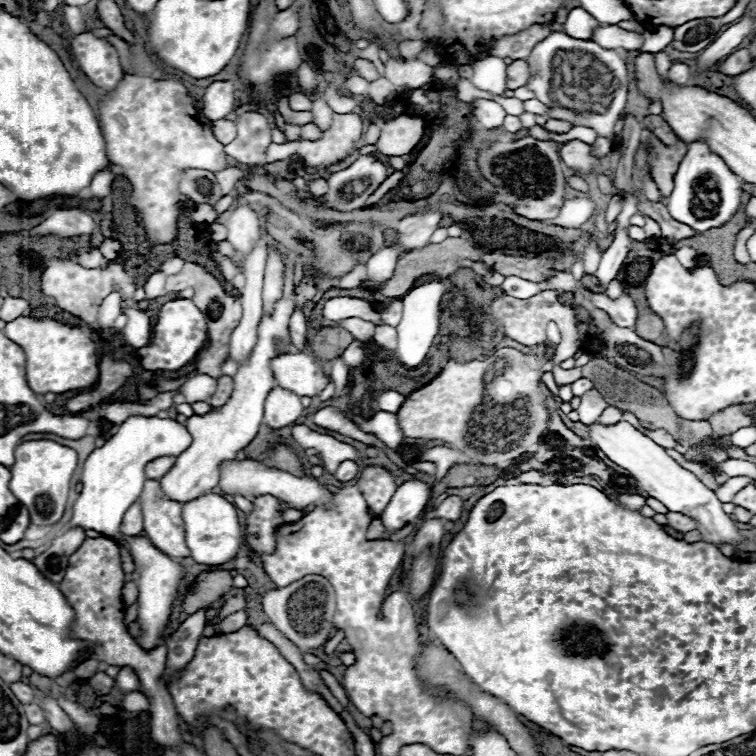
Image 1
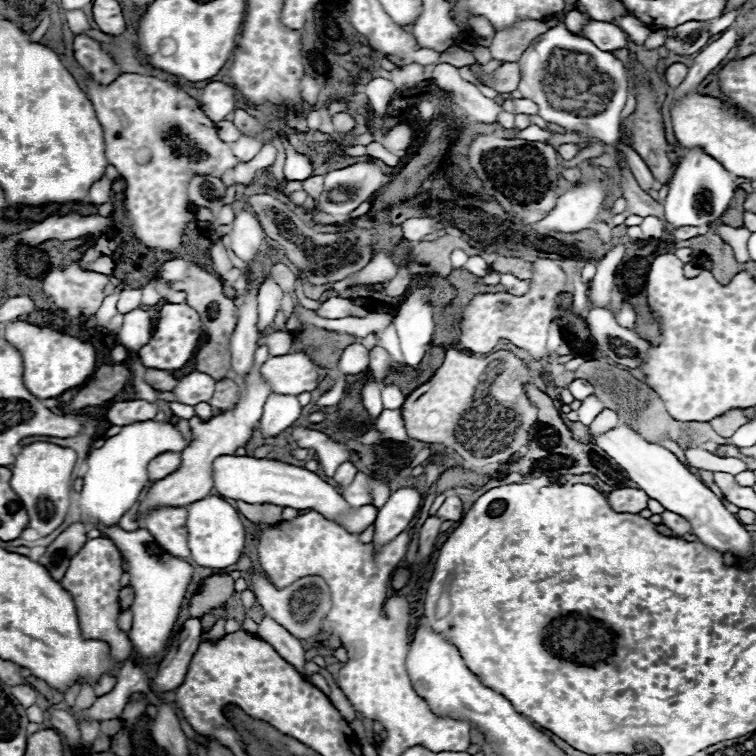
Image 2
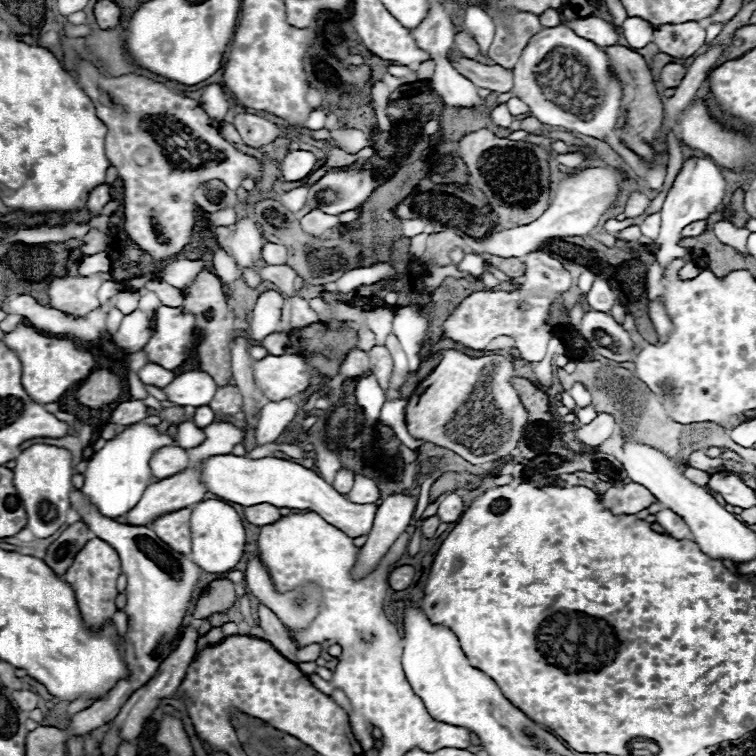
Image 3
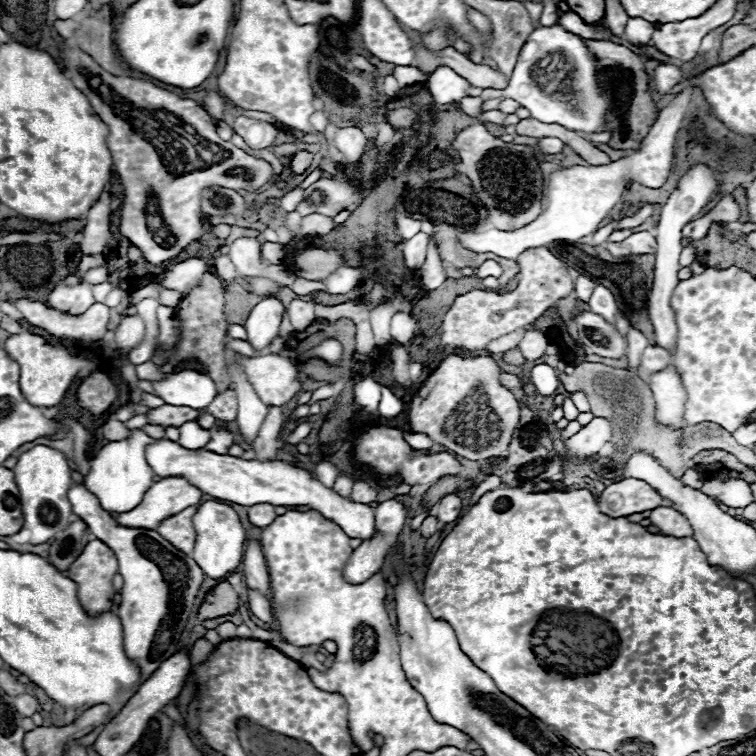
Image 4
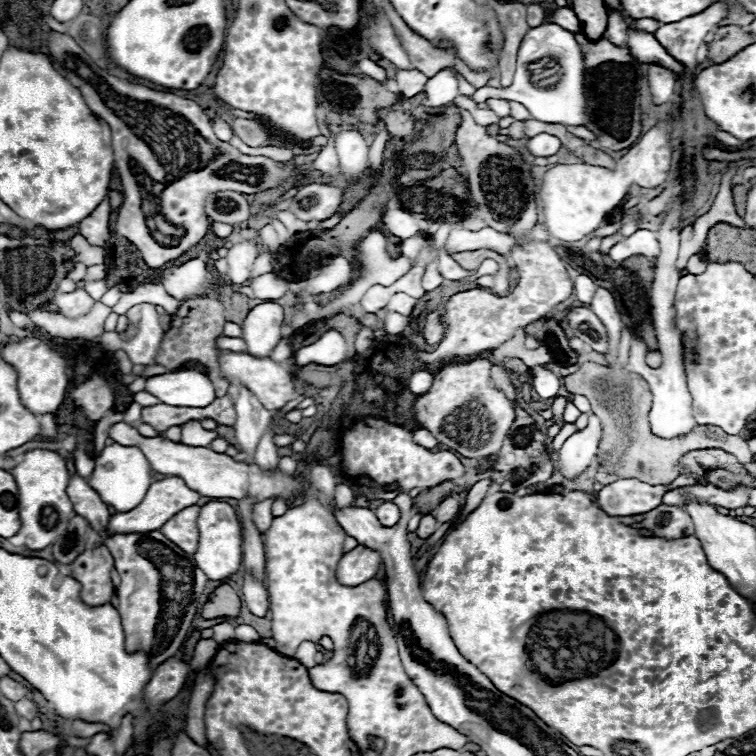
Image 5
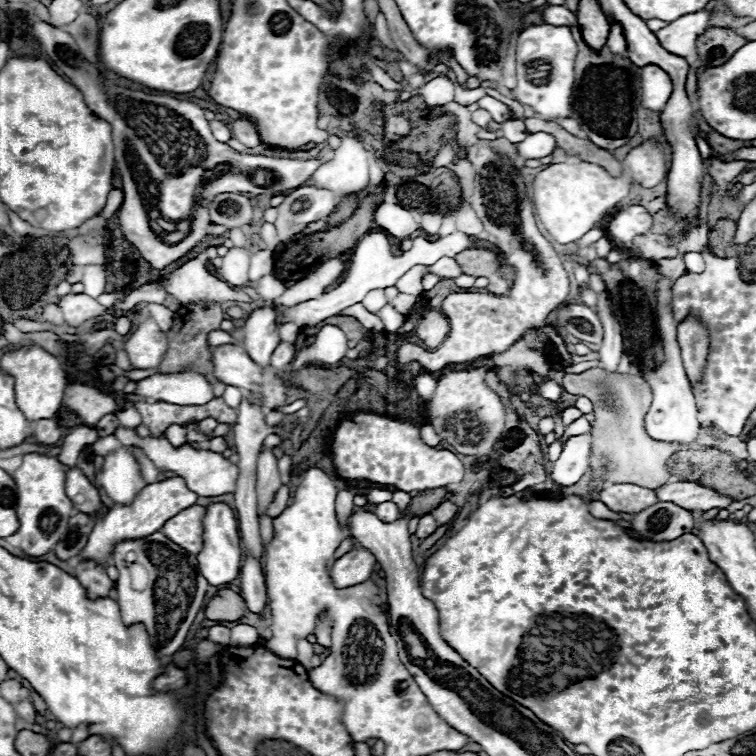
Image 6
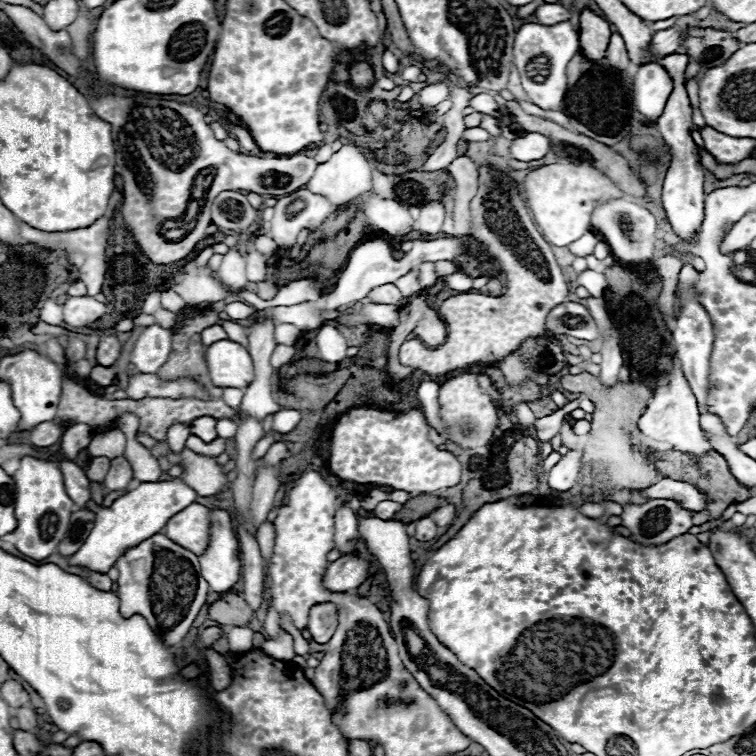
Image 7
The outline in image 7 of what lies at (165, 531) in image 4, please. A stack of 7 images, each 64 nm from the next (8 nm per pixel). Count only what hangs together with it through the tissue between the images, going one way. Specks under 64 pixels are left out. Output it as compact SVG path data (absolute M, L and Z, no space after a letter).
M194 502L180 510L180 514L172 516L164 530L172 542L202 556L210 544L210 510Z

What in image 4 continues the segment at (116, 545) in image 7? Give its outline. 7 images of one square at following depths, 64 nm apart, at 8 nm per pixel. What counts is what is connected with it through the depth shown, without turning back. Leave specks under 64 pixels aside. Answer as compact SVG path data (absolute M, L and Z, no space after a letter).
M184 477L162 478L148 488L144 500L140 502L140 506L136 506L136 510L118 514L114 520L124 528L156 530L162 520L178 514L188 506L200 504L200 498L200 490L188 484Z

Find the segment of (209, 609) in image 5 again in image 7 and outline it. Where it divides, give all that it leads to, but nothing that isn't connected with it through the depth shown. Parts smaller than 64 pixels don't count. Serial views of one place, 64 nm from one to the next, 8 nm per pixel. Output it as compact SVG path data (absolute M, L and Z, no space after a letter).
M224 594L218 602L210 606L208 616L210 620L216 620L218 624L248 626L248 622L254 618L254 610L246 604L244 598L236 594Z

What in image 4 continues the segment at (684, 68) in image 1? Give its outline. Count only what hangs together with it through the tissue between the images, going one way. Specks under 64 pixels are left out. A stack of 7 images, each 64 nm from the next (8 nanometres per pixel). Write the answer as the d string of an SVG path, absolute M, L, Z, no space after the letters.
M660 64L654 70L654 88L660 96L670 94L670 90L682 82L682 72L678 66L672 64Z

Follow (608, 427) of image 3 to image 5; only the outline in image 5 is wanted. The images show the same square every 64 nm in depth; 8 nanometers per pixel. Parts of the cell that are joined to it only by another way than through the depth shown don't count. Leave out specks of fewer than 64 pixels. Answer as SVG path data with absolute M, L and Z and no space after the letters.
M590 414L588 420L590 420L588 426L582 432L572 434L564 442L562 450L558 452L556 472L560 472L562 478L566 478L566 480L574 480L578 474L582 474L590 466L590 462L598 450L598 442L600 442L600 434L602 434L600 420L594 414Z

